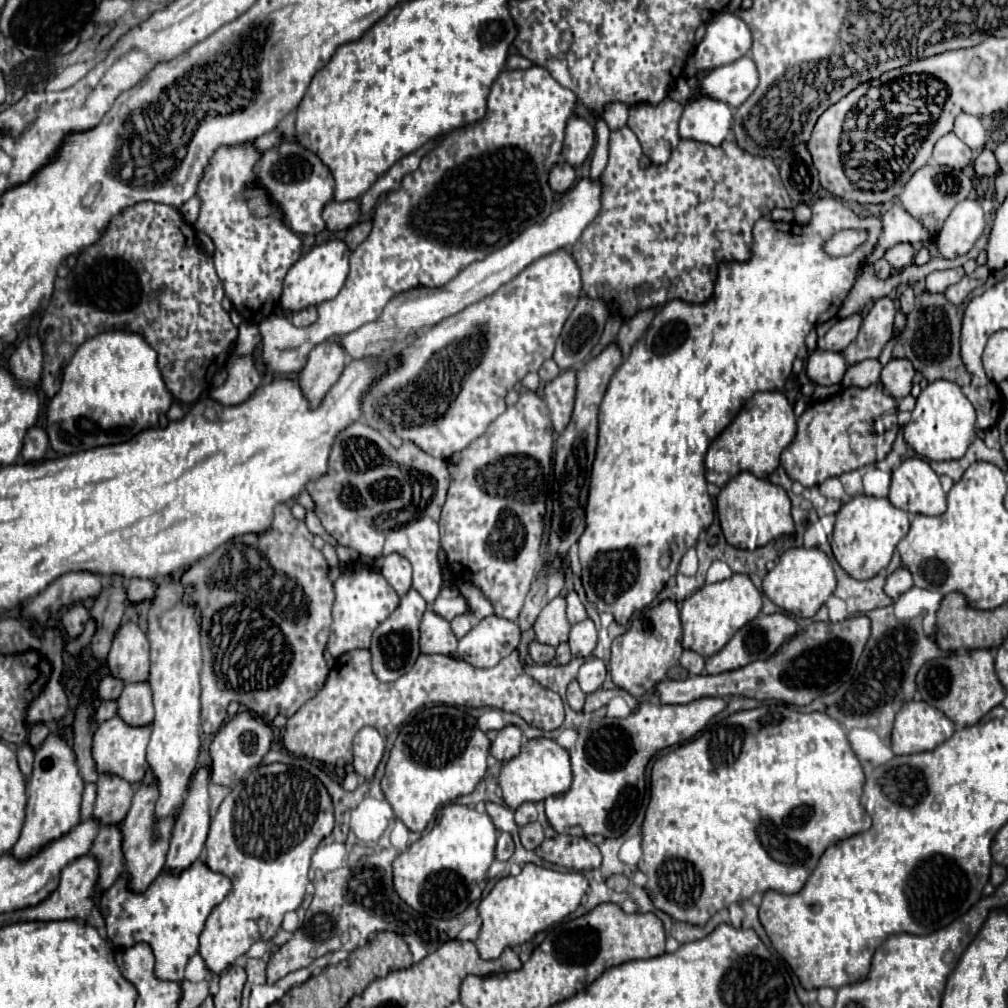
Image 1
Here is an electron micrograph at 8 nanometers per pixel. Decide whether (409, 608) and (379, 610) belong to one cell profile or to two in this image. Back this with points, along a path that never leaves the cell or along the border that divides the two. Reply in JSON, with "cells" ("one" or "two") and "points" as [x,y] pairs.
{"cells":"two","points":[[368,650],[376,628],[396,610],[397,605],[400,605],[401,597]]}

